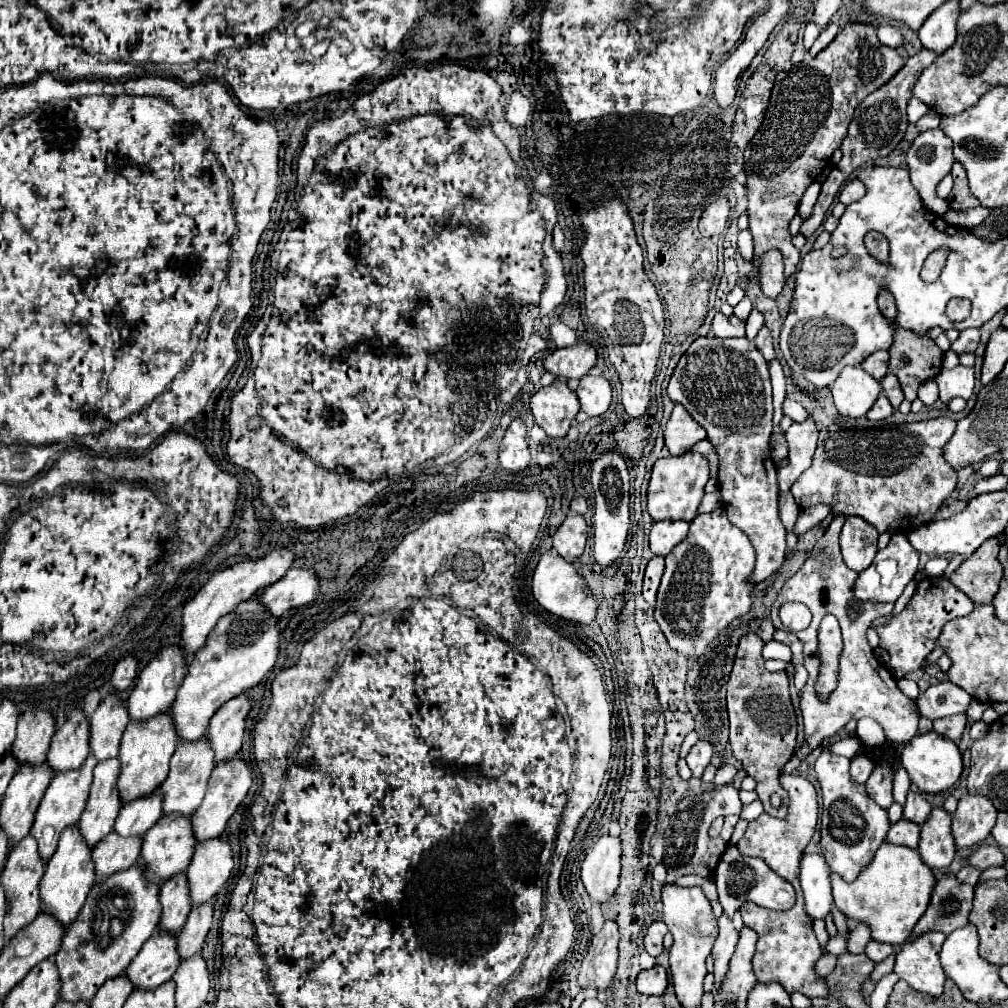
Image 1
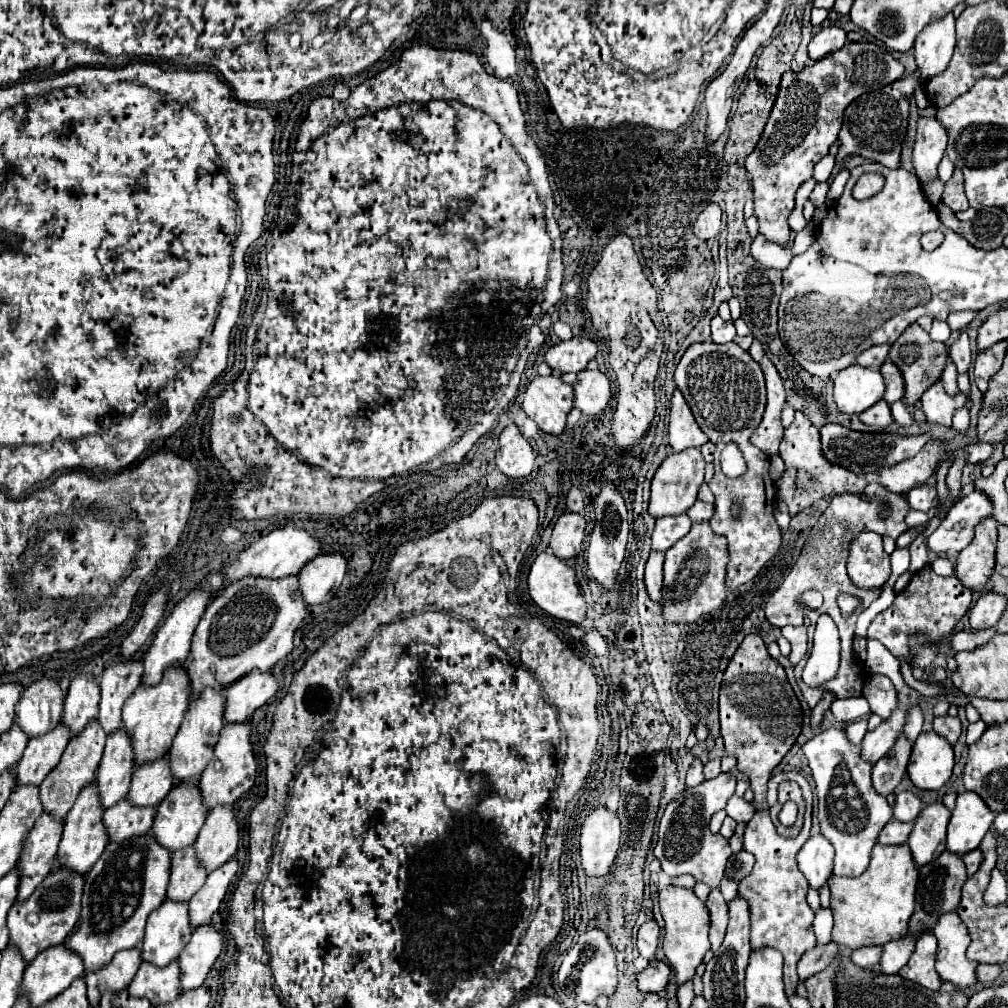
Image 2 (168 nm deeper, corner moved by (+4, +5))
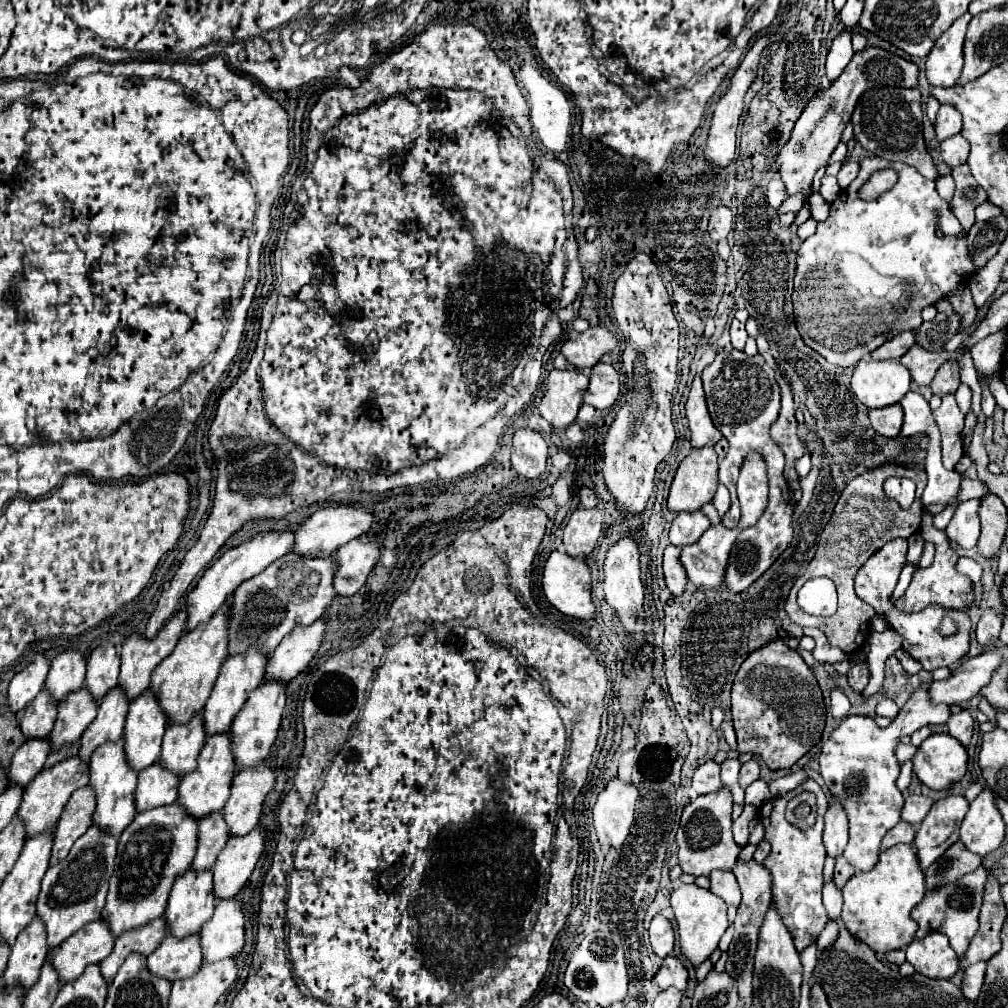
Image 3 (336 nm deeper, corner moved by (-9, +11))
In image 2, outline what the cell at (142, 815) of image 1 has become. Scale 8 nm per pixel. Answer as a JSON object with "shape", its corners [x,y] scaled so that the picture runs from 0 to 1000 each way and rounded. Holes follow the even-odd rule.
{"shape":[[[161,750],[159,754],[141,758],[137,764],[133,764],[127,792],[135,800],[157,800],[157,796],[161,796],[161,792],[169,786],[171,776],[173,772],[167,750]]]}

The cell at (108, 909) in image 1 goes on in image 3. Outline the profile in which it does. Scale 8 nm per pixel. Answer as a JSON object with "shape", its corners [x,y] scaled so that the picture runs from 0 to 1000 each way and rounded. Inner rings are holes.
{"shape":[[[160,800],[148,806],[140,806],[122,823],[116,839],[116,859],[108,873],[106,895],[100,911],[108,919],[112,931],[122,925],[140,921],[154,911],[162,911],[166,889],[172,881],[172,873],[188,863],[195,841],[195,813],[189,813],[182,802]]]}

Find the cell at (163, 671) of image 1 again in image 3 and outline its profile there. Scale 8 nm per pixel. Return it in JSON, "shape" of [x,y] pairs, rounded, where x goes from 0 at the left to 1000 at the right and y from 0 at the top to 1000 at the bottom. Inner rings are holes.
{"shape":[[[281,526],[281,528],[265,528],[265,530],[255,530],[251,536],[245,536],[229,546],[225,546],[217,556],[213,556],[213,560],[199,571],[199,575],[195,577],[195,581],[186,589],[186,617],[184,617],[184,625],[191,625],[197,619],[205,619],[205,615],[209,615],[209,611],[227,595],[227,591],[231,589],[231,585],[247,575],[249,571],[261,567],[269,558],[273,558],[275,554],[283,552],[291,542],[291,532],[289,526]]]}

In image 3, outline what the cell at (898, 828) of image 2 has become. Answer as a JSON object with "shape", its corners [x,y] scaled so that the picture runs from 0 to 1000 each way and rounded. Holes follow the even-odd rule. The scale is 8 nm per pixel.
{"shape":[[[892,815],[888,821],[884,821],[878,831],[876,831],[876,837],[874,841],[884,841],[888,837],[904,837],[908,831],[908,819],[906,817],[900,817],[900,815]]]}

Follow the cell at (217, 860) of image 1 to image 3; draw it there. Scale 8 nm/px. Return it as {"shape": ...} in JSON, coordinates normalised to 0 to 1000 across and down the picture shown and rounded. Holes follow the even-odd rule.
{"shape":[[[261,756],[257,762],[243,762],[233,768],[229,790],[221,802],[229,829],[243,829],[257,817],[261,794],[271,782],[271,776],[273,766],[269,756]]]}

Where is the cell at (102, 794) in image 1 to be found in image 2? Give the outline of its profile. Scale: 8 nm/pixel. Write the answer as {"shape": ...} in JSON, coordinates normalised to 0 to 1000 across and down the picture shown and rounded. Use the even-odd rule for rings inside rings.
{"shape":[[[115,724],[107,728],[105,744],[95,766],[101,800],[109,802],[121,792],[125,792],[133,766],[133,742],[125,724]]]}

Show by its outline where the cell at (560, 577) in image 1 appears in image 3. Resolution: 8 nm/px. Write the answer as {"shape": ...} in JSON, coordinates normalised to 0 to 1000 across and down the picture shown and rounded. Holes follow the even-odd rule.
{"shape":[[[549,546],[539,565],[539,587],[543,595],[561,611],[574,615],[584,615],[590,611],[590,601],[586,595],[586,569],[578,556],[570,556],[557,546]]]}

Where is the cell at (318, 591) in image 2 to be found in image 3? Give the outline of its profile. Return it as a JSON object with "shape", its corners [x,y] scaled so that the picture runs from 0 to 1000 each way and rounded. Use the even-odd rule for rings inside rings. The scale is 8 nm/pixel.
{"shape":[[[352,534],[338,544],[332,546],[328,552],[334,560],[330,583],[338,591],[350,591],[364,575],[364,569],[376,556],[376,542],[372,538],[360,538]]]}

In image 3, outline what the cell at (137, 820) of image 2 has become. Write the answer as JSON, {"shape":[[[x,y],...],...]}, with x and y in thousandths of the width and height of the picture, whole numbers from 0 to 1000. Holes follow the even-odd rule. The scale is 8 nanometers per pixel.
{"shape":[[[154,756],[150,762],[138,766],[138,776],[134,784],[136,806],[172,798],[176,794],[176,782],[178,782],[178,772],[158,762],[158,758]]]}

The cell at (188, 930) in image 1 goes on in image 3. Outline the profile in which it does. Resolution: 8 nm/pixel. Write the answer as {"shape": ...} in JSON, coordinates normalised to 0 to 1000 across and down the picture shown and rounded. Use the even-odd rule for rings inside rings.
{"shape":[[[255,819],[245,829],[229,829],[211,859],[211,885],[215,893],[233,891],[261,845],[263,823]]]}

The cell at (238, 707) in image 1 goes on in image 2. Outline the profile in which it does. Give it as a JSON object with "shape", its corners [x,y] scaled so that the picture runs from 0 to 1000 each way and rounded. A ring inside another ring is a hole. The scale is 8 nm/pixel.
{"shape":[[[252,665],[250,669],[240,671],[232,681],[224,683],[224,718],[248,712],[254,702],[262,700],[276,687],[276,683],[276,675],[268,665]]]}

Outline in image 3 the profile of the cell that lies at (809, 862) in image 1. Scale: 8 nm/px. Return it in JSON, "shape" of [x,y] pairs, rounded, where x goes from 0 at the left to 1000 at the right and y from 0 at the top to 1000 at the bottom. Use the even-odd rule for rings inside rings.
{"shape":[[[826,792],[820,808],[818,808],[818,823],[816,823],[816,839],[820,849],[832,851],[840,839],[840,810],[834,798]]]}

